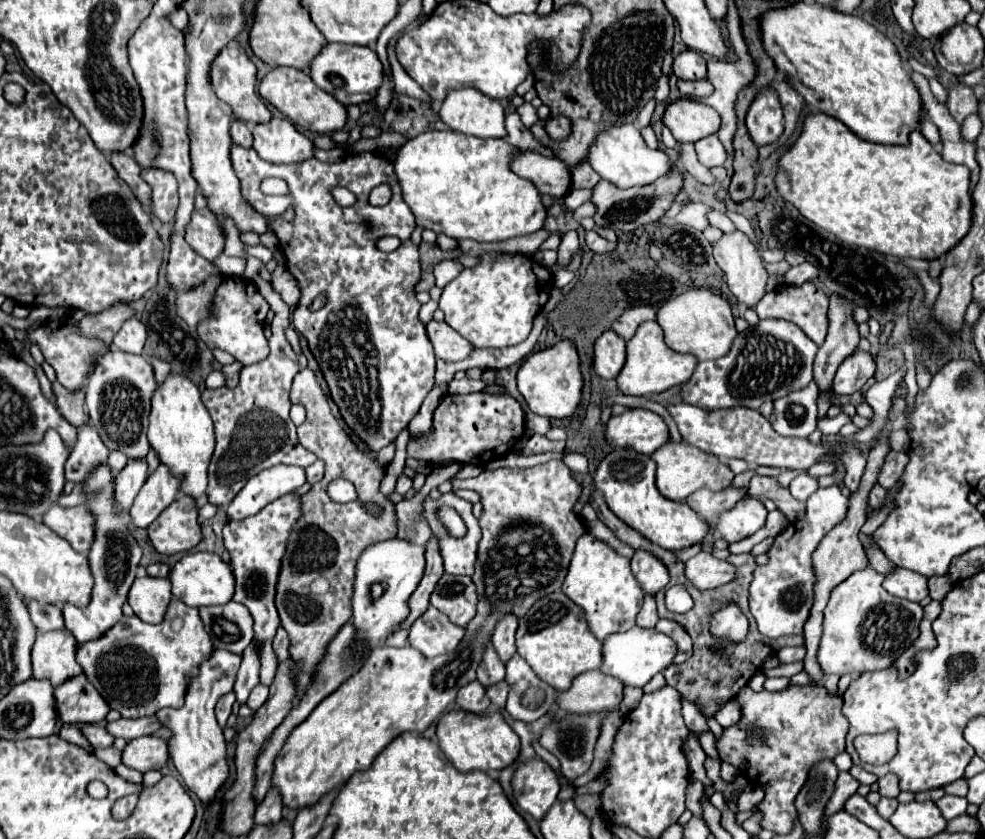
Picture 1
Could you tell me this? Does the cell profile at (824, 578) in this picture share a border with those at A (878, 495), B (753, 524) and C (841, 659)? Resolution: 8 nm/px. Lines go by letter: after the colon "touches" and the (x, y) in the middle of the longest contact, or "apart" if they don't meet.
A: touches (870, 493)
B: apart
C: touches (823, 618)

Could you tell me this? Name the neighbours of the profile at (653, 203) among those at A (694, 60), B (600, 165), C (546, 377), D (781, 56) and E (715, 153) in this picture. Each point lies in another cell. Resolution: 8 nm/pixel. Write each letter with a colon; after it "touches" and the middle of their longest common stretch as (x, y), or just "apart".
A: apart
B: touches (636, 185)
C: apart
D: apart
E: apart

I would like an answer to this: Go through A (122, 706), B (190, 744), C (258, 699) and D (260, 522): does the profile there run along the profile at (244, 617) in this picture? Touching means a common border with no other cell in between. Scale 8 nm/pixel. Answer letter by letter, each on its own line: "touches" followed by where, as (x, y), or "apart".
A: touches (204, 628)
B: touches (228, 650)
C: apart
D: touches (250, 616)

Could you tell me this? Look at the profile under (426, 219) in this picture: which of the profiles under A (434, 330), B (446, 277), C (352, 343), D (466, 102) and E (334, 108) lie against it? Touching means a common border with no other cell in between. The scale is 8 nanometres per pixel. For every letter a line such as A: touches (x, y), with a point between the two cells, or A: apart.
A: apart
B: apart
C: touches (402, 194)
D: touches (476, 136)
E: apart

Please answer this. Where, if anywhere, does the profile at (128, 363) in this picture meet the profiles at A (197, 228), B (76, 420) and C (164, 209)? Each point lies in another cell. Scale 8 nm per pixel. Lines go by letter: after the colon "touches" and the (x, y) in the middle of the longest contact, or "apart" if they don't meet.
A: apart
B: touches (85, 408)
C: apart

